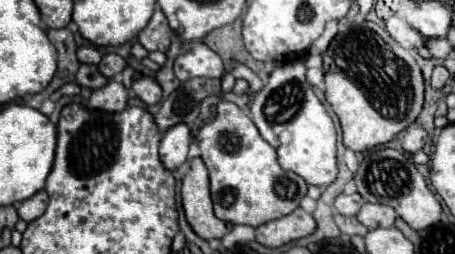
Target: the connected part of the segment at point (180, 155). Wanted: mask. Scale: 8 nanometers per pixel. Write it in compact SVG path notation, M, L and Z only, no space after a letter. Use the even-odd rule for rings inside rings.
M176 124L162 134L160 158L168 170L176 170L186 162L190 146L190 128L186 124Z

